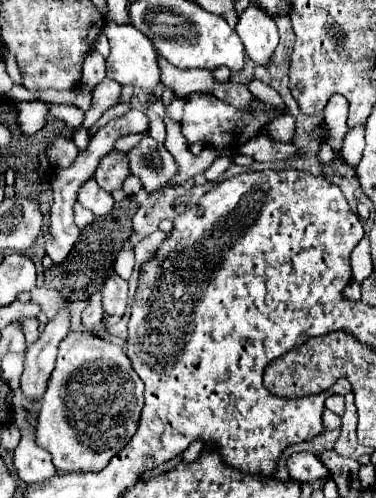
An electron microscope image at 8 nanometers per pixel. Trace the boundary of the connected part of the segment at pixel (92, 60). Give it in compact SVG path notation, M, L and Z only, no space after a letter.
M92 49L86 55L84 67L82 67L82 79L80 79L78 89L92 91L92 87L96 87L96 83L104 81L104 77L106 77L106 61L96 49Z

